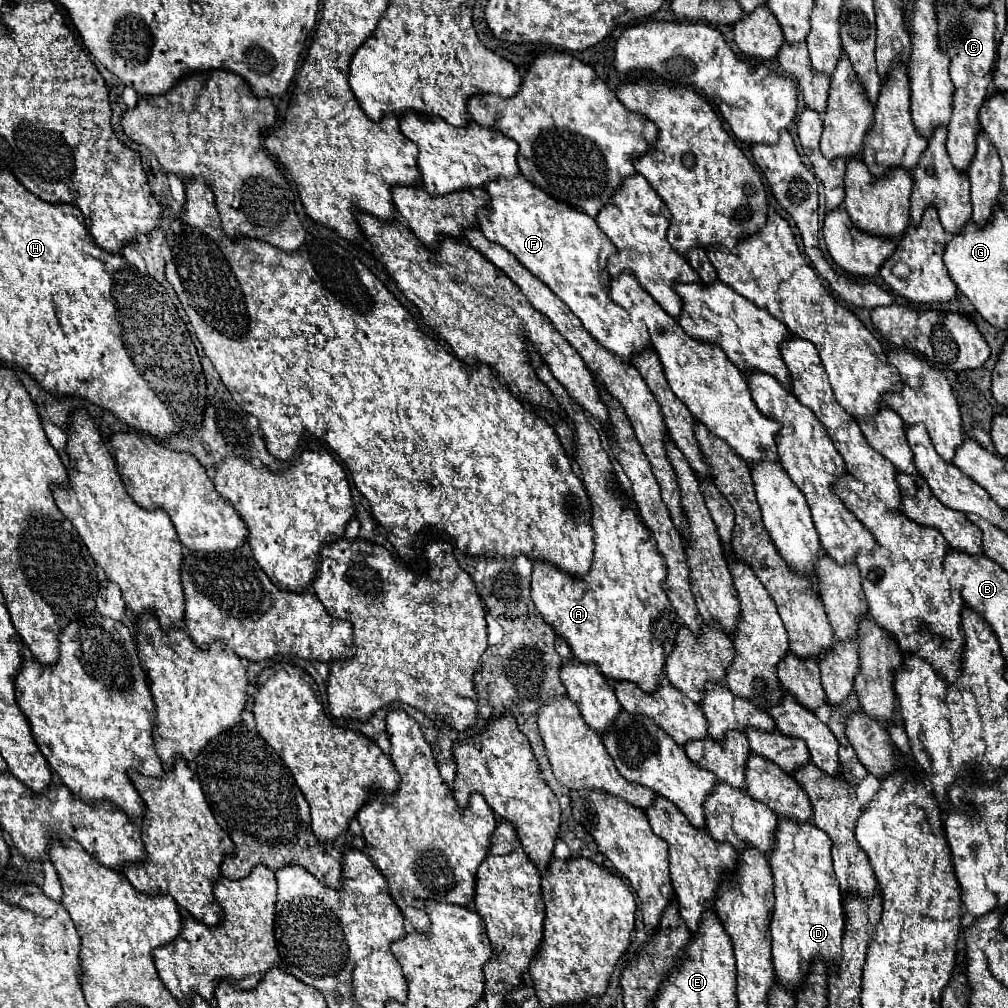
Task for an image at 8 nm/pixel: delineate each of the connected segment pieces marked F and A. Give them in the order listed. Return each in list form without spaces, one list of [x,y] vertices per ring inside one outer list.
[[[517,174],[515,178],[501,178],[493,180],[487,186],[487,192],[491,196],[491,208],[483,208],[477,212],[479,228],[485,234],[487,240],[505,246],[533,276],[537,276],[541,282],[545,282],[567,306],[569,310],[583,322],[587,332],[609,352],[619,356],[625,362],[633,360],[633,354],[641,354],[641,350],[649,348],[649,330],[645,320],[637,312],[629,312],[627,308],[615,304],[609,294],[611,278],[606,270],[610,251],[617,252],[617,248],[610,239],[599,230],[597,222],[589,218],[589,214],[569,208],[567,204],[557,202],[549,194],[545,194],[541,188],[533,186],[523,174]]]
[[[533,354],[533,366],[539,380],[549,386],[577,432],[577,464],[593,504],[591,526],[595,532],[595,554],[589,576],[583,580],[561,572],[549,562],[533,562],[531,598],[545,622],[569,644],[573,656],[581,664],[597,664],[609,682],[633,682],[643,692],[655,692],[665,674],[663,666],[673,652],[679,630],[677,612],[669,606],[663,588],[667,578],[665,562],[655,550],[655,542],[639,514],[635,514],[611,488],[609,480],[613,478],[613,466],[601,446],[597,424],[569,398],[537,354]]]

